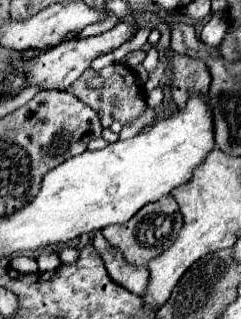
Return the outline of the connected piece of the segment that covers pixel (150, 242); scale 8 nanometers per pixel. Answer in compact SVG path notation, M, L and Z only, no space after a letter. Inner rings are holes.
M162 196L160 200L150 202L142 210L138 210L126 224L114 224L110 228L104 228L102 234L112 246L122 250L126 262L136 266L146 266L154 256L162 254L176 240L180 228L182 228L182 214L178 212L176 200L172 196Z

